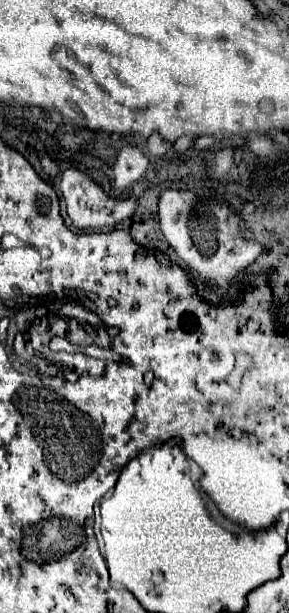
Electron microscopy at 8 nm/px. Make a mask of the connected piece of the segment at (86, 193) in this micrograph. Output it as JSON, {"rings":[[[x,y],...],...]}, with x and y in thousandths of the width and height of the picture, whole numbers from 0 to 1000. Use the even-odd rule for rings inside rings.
{"rings":[[[235,274],[228,281],[211,284],[204,310],[221,316],[228,326],[228,339],[235,339],[235,352],[249,356],[249,365],[270,372],[360,372],[360,369],[394,369],[436,356],[450,356],[471,343],[471,326],[443,323],[443,326],[401,326],[381,323],[353,303],[339,303],[325,294],[311,294],[298,284],[284,284],[263,274]]]}

